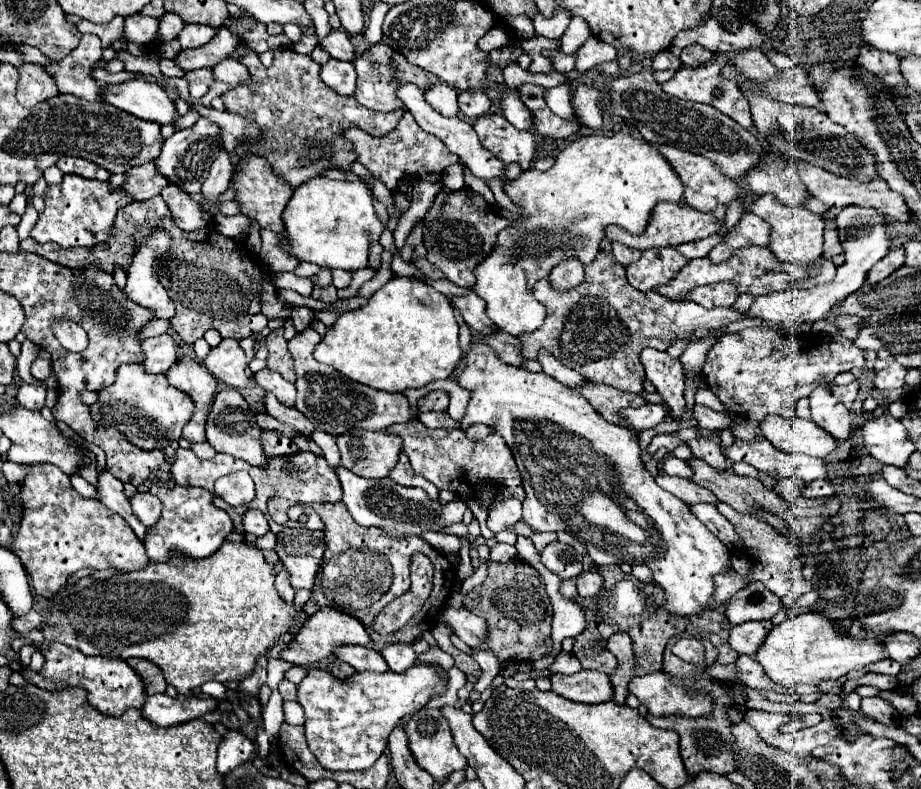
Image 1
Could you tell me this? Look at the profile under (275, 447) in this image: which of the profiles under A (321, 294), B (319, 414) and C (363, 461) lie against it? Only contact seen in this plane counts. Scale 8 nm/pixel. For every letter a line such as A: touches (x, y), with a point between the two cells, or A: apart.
A: apart
B: apart
C: apart

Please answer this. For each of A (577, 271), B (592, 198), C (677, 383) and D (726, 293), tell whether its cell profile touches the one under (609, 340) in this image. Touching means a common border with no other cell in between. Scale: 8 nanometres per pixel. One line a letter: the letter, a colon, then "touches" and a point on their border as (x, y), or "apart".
A: touches (572, 287)
B: touches (538, 304)
C: touches (641, 360)
D: touches (706, 307)

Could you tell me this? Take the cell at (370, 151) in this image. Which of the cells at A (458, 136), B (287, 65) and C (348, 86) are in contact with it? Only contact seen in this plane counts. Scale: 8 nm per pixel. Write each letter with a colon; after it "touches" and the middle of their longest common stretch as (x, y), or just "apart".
A: touches (433, 135)
B: touches (367, 133)
C: apart

